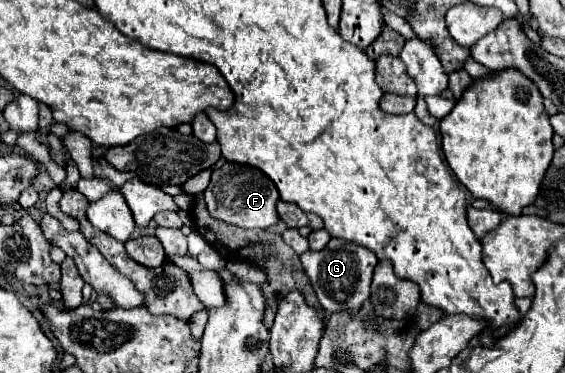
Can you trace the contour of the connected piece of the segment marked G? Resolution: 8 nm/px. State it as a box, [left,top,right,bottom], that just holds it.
[300,237,378,313]

